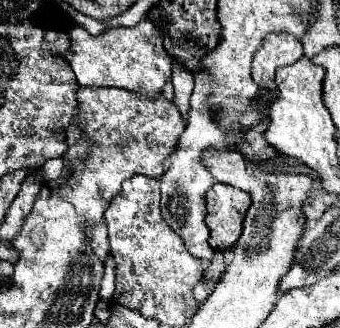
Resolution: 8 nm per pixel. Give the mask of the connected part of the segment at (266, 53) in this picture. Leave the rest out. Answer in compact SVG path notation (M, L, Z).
M270 33L264 37L262 47L254 55L252 79L260 89L274 95L274 71L282 65L296 63L302 55L302 43L300 39L292 37L292 33Z

